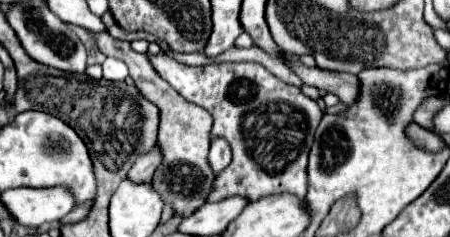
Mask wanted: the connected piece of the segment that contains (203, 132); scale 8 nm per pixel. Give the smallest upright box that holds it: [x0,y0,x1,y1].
[93,32,215,216]

